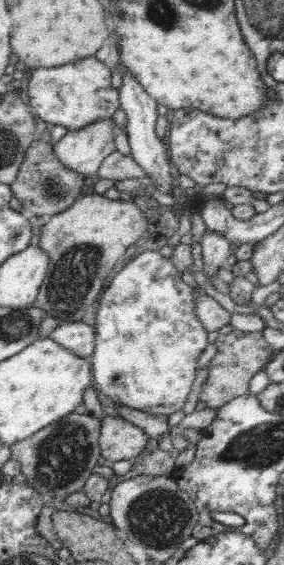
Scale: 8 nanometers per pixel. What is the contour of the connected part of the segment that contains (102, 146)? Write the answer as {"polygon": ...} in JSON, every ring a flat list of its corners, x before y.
{"polygon":[[103,118,91,125,77,130,75,132,67,131,67,133,57,142,53,143,53,153,57,155,57,159,63,165,73,169,77,173,90,177,98,172,101,163,111,152,115,152,115,131,116,124,110,118]]}

